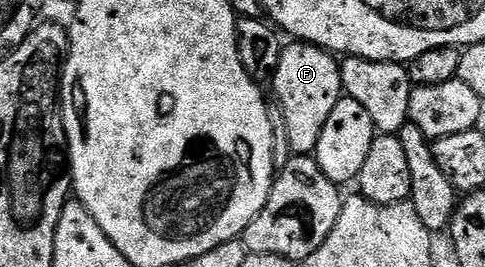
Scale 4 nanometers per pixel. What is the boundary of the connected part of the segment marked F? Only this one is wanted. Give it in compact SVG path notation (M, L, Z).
M289 43L282 48L279 67L271 79L276 104L283 111L287 123L289 151L293 155L313 155L317 152L319 135L331 119L331 111L341 102L341 66L338 58L318 45Z

